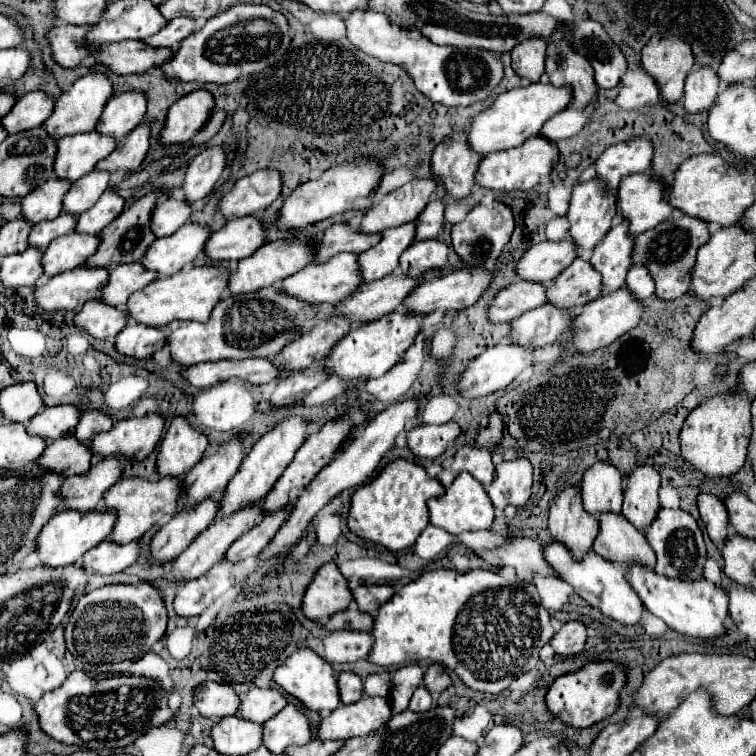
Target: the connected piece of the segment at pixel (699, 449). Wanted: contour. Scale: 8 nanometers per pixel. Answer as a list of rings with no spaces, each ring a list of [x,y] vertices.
[[[726,391],[714,397],[704,399],[684,421],[680,443],[682,443],[682,457],[706,473],[708,477],[722,477],[736,473],[746,461],[746,447],[752,433],[752,413],[750,413],[752,399],[742,397],[742,393]]]

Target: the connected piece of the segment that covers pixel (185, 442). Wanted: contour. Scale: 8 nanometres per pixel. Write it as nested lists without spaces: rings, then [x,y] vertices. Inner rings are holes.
[[[178,415],[170,421],[168,433],[164,435],[158,451],[158,475],[160,477],[182,477],[186,475],[208,449],[208,437],[194,429],[186,415]]]

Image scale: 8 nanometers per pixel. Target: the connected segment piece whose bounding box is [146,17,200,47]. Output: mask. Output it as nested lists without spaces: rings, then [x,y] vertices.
[[[176,17],[172,19],[162,31],[158,31],[156,35],[148,37],[146,43],[150,45],[158,45],[158,47],[176,47],[180,41],[184,41],[184,37],[188,37],[190,33],[198,31],[200,25],[194,19],[188,17]]]

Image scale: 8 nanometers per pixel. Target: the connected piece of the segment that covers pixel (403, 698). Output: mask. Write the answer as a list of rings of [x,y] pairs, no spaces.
[[[416,663],[396,669],[390,689],[390,705],[394,713],[402,713],[404,709],[408,709],[408,701],[414,689],[422,685],[422,677],[424,677],[424,669]]]

